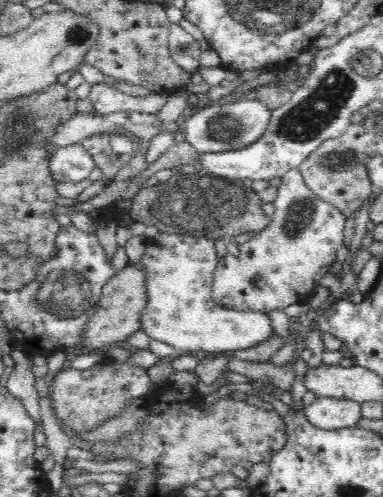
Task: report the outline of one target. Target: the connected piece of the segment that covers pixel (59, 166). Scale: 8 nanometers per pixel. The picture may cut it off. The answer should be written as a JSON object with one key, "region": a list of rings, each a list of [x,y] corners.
{"region":[[[81,143],[55,147],[48,166],[52,170],[52,178],[56,180],[56,183],[62,181],[76,183],[88,179],[90,172],[96,167]]]}

